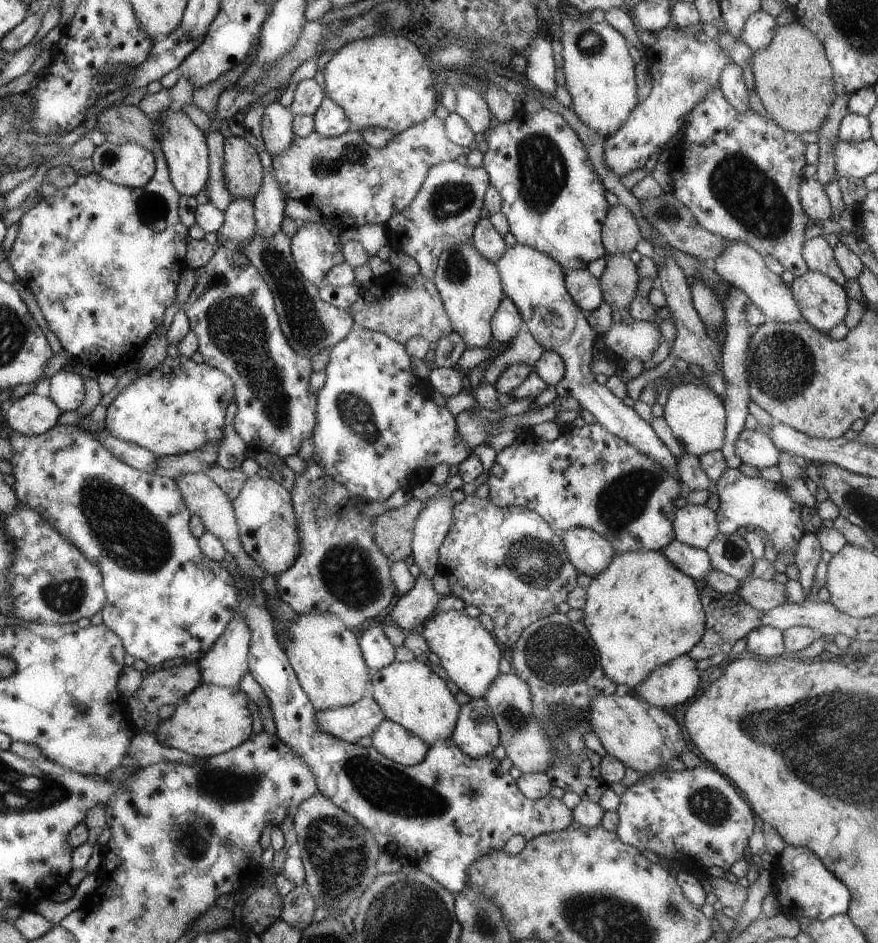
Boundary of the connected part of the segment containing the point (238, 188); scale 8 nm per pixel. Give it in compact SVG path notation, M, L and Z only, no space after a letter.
M243 137L225 138L223 159L223 177L233 200L254 200L263 184L262 164L253 145Z

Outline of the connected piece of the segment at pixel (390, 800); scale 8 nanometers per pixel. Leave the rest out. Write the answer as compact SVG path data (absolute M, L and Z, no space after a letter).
M252 594L246 601L241 602L239 608L251 632L249 673L262 687L269 700L274 717L275 735L306 760L316 776L318 790L369 828L385 853L406 859L456 896L467 885L467 870L470 863L487 852L503 849L512 836L522 834L526 840L530 840L535 836L570 828L573 814L562 799L549 794L540 800L526 798L510 773L498 772L499 760L492 755L478 758L468 756L451 738L437 740L431 744L422 762L402 766L397 761L382 756L382 753L372 746L349 743L323 731L317 723L317 710L289 663L289 657L275 629L272 614L266 606L256 606Z

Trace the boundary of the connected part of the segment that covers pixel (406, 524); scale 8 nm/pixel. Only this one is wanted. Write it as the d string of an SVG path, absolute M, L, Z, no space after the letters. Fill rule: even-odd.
M408 496L406 504L373 518L375 540L391 561L404 561L412 554L415 522L425 506L422 500Z

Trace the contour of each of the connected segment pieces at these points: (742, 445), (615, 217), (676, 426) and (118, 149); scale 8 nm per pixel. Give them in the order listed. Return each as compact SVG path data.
M744 429L735 444L736 454L748 466L756 466L760 471L779 463L781 450L761 429L749 431Z
M624 205L609 207L601 230L606 256L618 253L629 255L635 250L642 239L636 222L634 215Z
M680 383L674 385L668 393L664 405L665 421L672 429L676 440L679 440L685 452L699 457L700 455L721 449L725 443L725 424L727 414L723 399L706 384Z
M104 141L102 145L96 146L91 158L94 172L123 187L145 187L156 172L156 157L149 149L136 143L115 145L110 141Z

